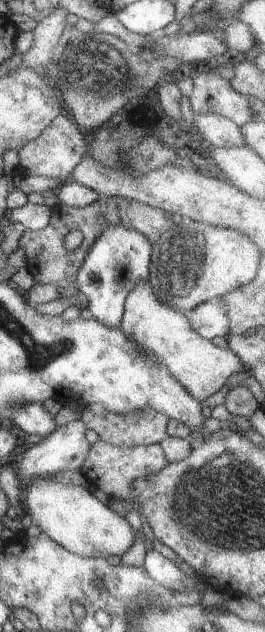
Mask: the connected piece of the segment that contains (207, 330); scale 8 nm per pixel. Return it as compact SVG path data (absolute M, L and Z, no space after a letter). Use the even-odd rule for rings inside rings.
M206 302L187 314L191 328L203 338L225 337L230 332L230 320L217 302Z

